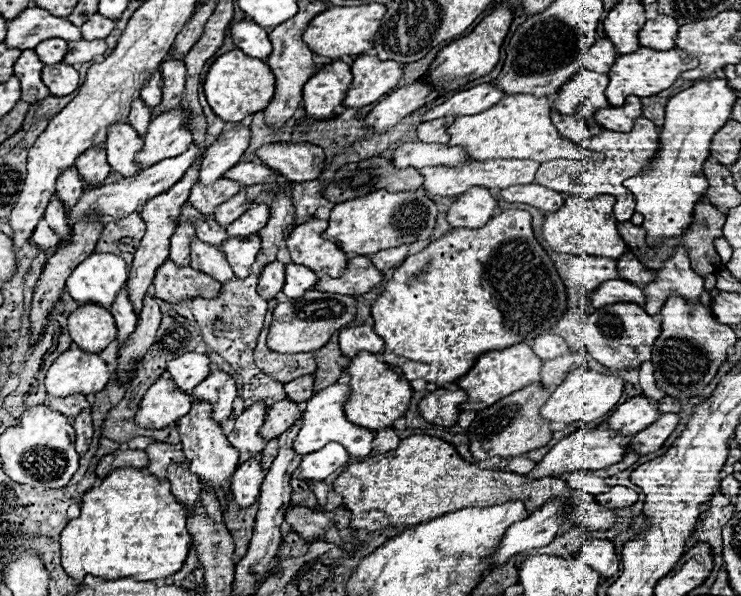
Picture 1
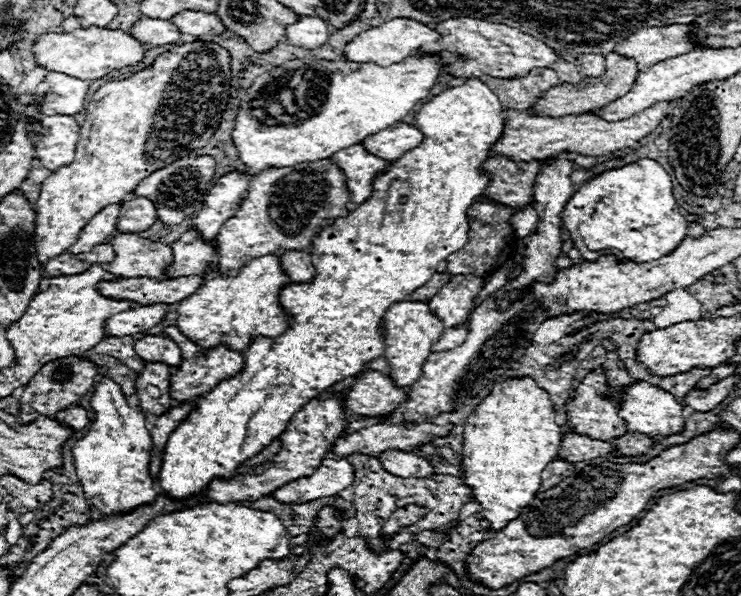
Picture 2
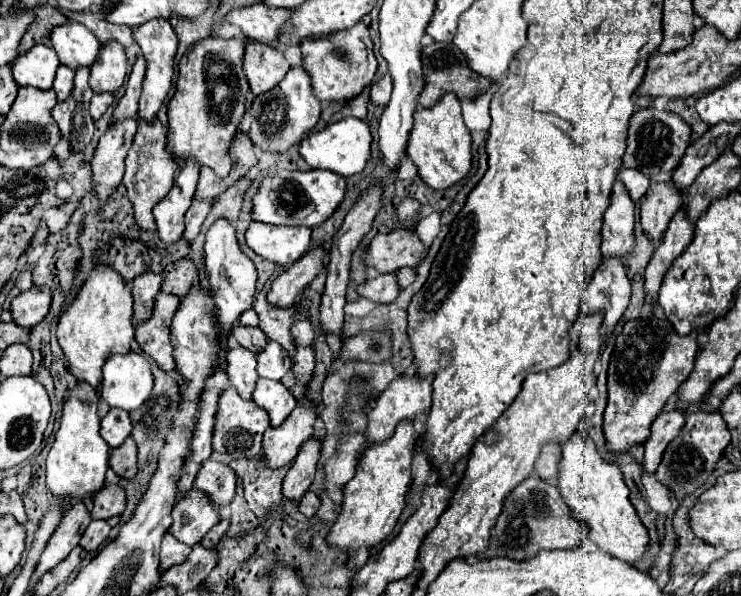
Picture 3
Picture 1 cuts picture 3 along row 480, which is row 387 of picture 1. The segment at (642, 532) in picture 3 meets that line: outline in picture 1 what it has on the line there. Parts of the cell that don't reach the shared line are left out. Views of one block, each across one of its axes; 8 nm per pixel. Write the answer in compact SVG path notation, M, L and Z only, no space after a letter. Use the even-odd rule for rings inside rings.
M580 366L564 378L564 382L550 396L550 400L540 408L540 414L550 422L566 422L566 424L580 420L592 422L610 412L618 404L622 390L624 390L624 380L620 376L606 376L596 370L590 370L588 366Z

